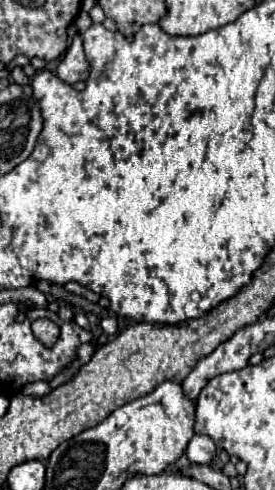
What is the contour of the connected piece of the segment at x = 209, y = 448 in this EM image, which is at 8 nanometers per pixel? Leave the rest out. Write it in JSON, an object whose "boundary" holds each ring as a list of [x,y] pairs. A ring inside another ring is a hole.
{"boundary":[[[193,435],[185,453],[191,463],[211,463],[215,457],[215,443],[209,435]]]}

